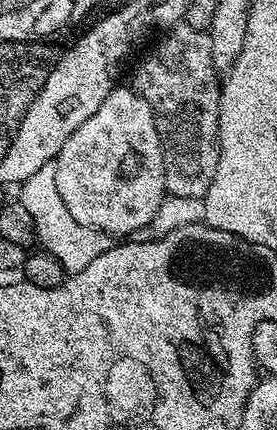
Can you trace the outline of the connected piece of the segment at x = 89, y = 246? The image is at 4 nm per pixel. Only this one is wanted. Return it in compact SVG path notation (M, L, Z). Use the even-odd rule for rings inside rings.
M55 161L42 164L42 168L38 168L34 176L25 180L19 190L18 200L34 220L37 243L46 252L58 256L58 264L62 264L69 275L82 272L82 268L87 268L93 260L98 260L98 256L102 256L102 252L106 252L114 244L113 235L103 234L101 230L95 230L86 224L78 224L78 220L70 216L70 208L66 208L62 196L58 196Z

